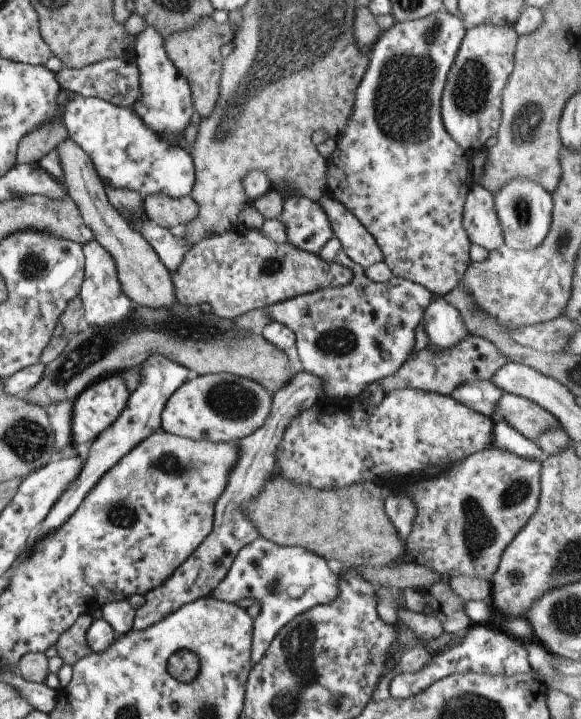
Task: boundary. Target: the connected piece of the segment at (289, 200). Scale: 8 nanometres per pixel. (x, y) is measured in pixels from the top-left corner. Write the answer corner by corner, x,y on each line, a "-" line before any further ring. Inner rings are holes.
304,195
286,196
279,218
285,226
287,241
300,250
317,255
320,249
333,237
333,228
322,205
318,201
311,201

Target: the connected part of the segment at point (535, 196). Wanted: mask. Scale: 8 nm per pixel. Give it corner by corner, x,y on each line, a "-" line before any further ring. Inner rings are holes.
518,177
504,185
494,196
505,244
517,250
540,246
550,230
552,220
553,198
550,192
532,179

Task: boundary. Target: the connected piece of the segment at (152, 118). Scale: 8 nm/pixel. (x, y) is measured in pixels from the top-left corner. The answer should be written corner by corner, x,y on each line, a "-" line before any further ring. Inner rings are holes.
148,25
135,40
137,67
139,68
139,81
141,97
133,106
133,111
148,125
159,137
184,134
186,125
191,122
190,117
194,112
190,83
184,78
168,58
164,46
164,38
158,29

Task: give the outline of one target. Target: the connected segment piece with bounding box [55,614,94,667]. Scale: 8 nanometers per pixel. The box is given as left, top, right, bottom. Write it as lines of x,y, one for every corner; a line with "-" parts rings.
77,614
75,623
60,635
55,646
64,665
73,667
81,658
94,653
86,638
91,622
90,614

